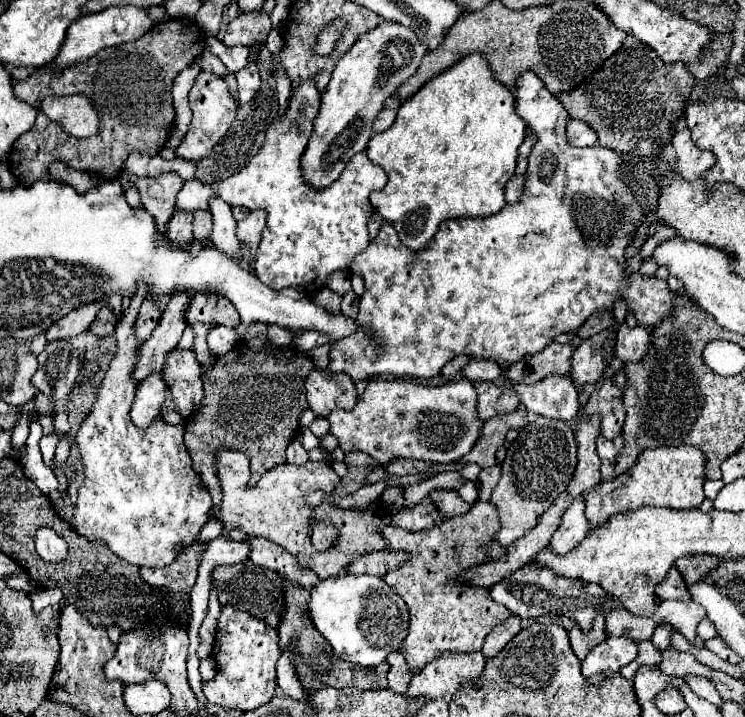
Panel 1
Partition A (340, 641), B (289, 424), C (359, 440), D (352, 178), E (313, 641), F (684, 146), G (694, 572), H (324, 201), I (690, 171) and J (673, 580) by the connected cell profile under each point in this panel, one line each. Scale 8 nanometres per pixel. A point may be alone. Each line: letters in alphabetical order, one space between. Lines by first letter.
A
B
C
D H
E
F I
G
J

